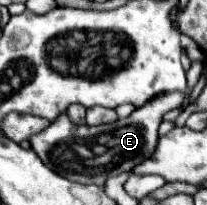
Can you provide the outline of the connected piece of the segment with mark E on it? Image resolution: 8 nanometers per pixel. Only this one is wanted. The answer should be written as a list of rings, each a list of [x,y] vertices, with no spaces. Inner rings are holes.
[[[169,92],[153,98],[145,106],[137,108],[129,118],[121,118],[109,126],[77,126],[67,114],[61,114],[57,122],[49,124],[45,130],[33,134],[31,148],[49,166],[53,172],[75,180],[79,184],[97,184],[103,186],[105,178],[127,174],[137,166],[137,162],[149,158],[157,146],[157,128],[165,112],[175,110],[185,102],[185,92]],[[95,144],[95,146],[93,146]],[[95,148],[95,150],[93,150]]]

